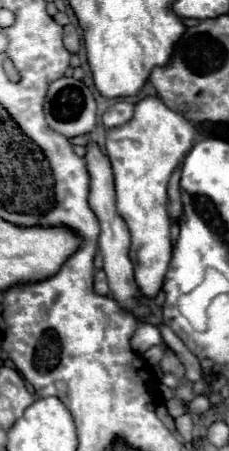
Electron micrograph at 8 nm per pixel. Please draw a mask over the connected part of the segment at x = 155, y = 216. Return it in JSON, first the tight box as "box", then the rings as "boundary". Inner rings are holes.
{"box":[106,97,198,299],"boundary":[[[146,97],[146,99],[138,101],[132,121],[128,121],[122,127],[110,129],[106,135],[106,153],[114,165],[118,213],[126,221],[126,225],[130,229],[130,237],[132,237],[130,259],[134,265],[134,279],[136,279],[140,293],[146,299],[156,299],[158,291],[162,289],[162,281],[164,281],[164,275],[166,275],[166,269],[170,263],[172,239],[170,239],[170,215],[166,209],[168,179],[170,179],[174,167],[178,165],[178,161],[186,155],[186,151],[190,151],[196,137],[198,137],[196,127],[188,119],[184,119],[180,113],[168,109],[158,97]]]}

